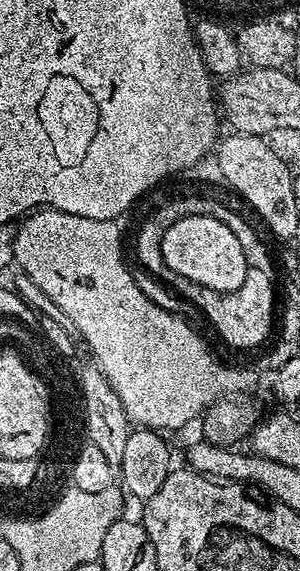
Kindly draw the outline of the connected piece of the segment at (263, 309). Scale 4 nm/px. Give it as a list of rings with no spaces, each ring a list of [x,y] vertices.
[[[171,205],[171,209],[158,209],[150,214],[143,221],[143,226],[139,229],[139,234],[135,237],[135,253],[139,256],[138,263],[152,277],[158,278],[174,294],[178,294],[184,301],[188,301],[196,310],[207,316],[209,324],[215,328],[215,333],[227,345],[232,345],[235,349],[255,349],[263,340],[266,342],[273,333],[273,322],[277,317],[277,289],[271,282],[271,273],[257,271],[248,268],[245,275],[245,283],[237,287],[237,291],[222,293],[213,291],[209,287],[201,287],[193,283],[193,279],[185,279],[185,275],[177,275],[167,266],[165,259],[159,261],[159,254],[155,253],[155,221],[167,221],[167,217],[175,217],[183,205]]]

